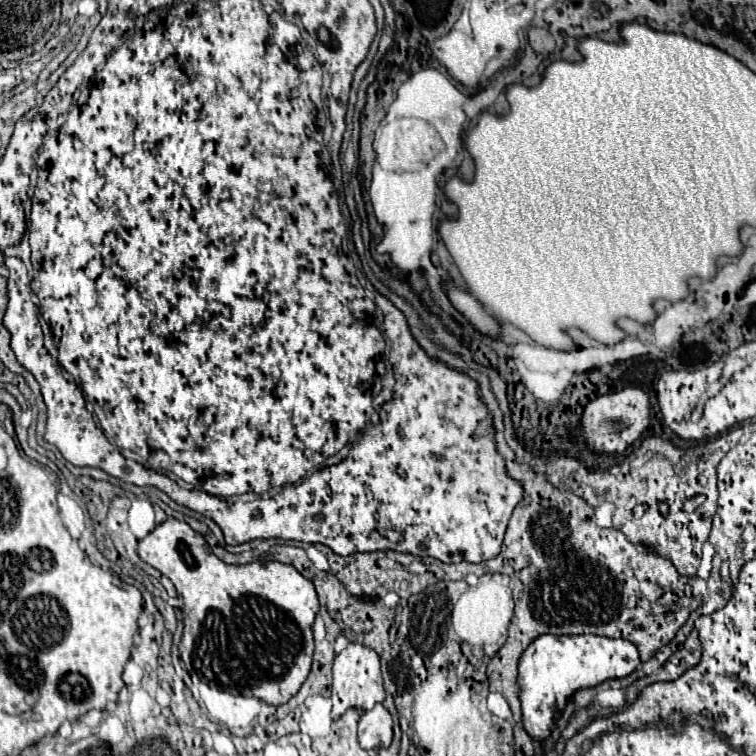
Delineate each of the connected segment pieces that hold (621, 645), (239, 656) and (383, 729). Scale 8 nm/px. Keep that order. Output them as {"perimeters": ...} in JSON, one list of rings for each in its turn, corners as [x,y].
{"perimeters":[[[[539,636],[523,652],[519,662],[519,688],[521,688],[521,706],[523,706],[523,728],[533,740],[547,740],[551,730],[557,724],[559,714],[565,710],[569,700],[577,690],[593,688],[605,680],[625,678],[641,664],[637,648],[623,638],[601,638],[601,636]]],[[[167,518],[151,534],[147,534],[137,548],[143,562],[165,574],[183,596],[185,602],[185,630],[179,642],[179,654],[187,672],[195,672],[201,682],[211,688],[225,690],[235,696],[255,696],[273,706],[285,704],[293,698],[309,676],[313,660],[313,620],[319,612],[317,592],[305,576],[291,564],[283,562],[253,562],[245,566],[229,566],[221,562],[205,538],[191,530],[187,522]]],[[[375,704],[375,708],[361,714],[359,744],[365,750],[381,748],[381,746],[387,748],[393,738],[391,724],[393,724],[393,720],[391,720],[391,714],[387,712],[387,708],[383,704]]]]}

